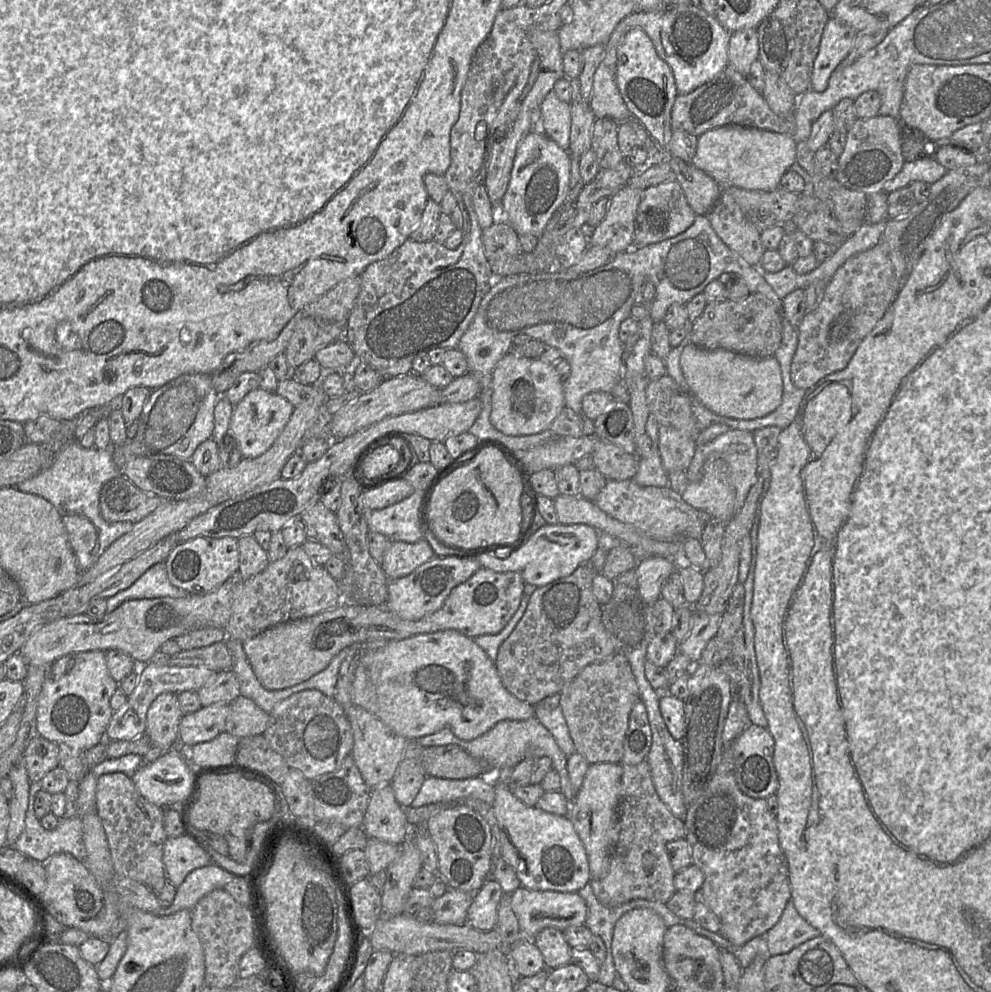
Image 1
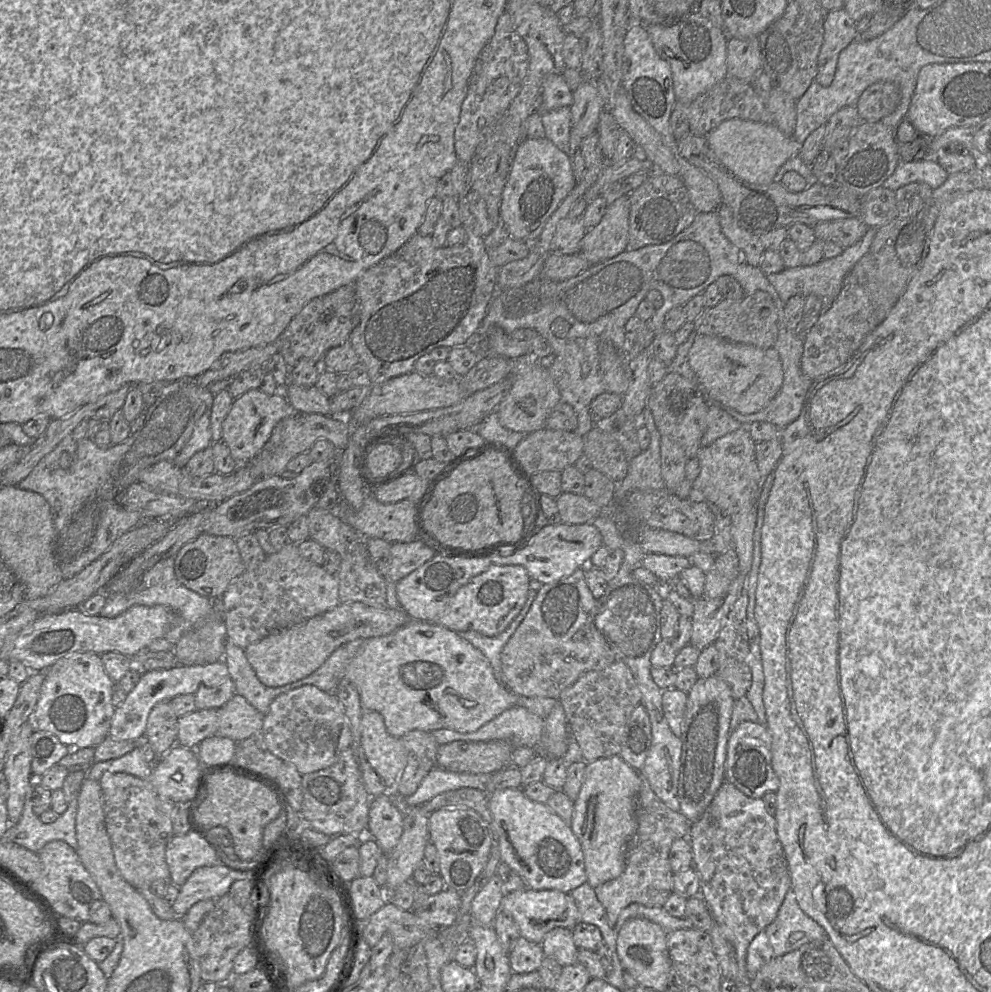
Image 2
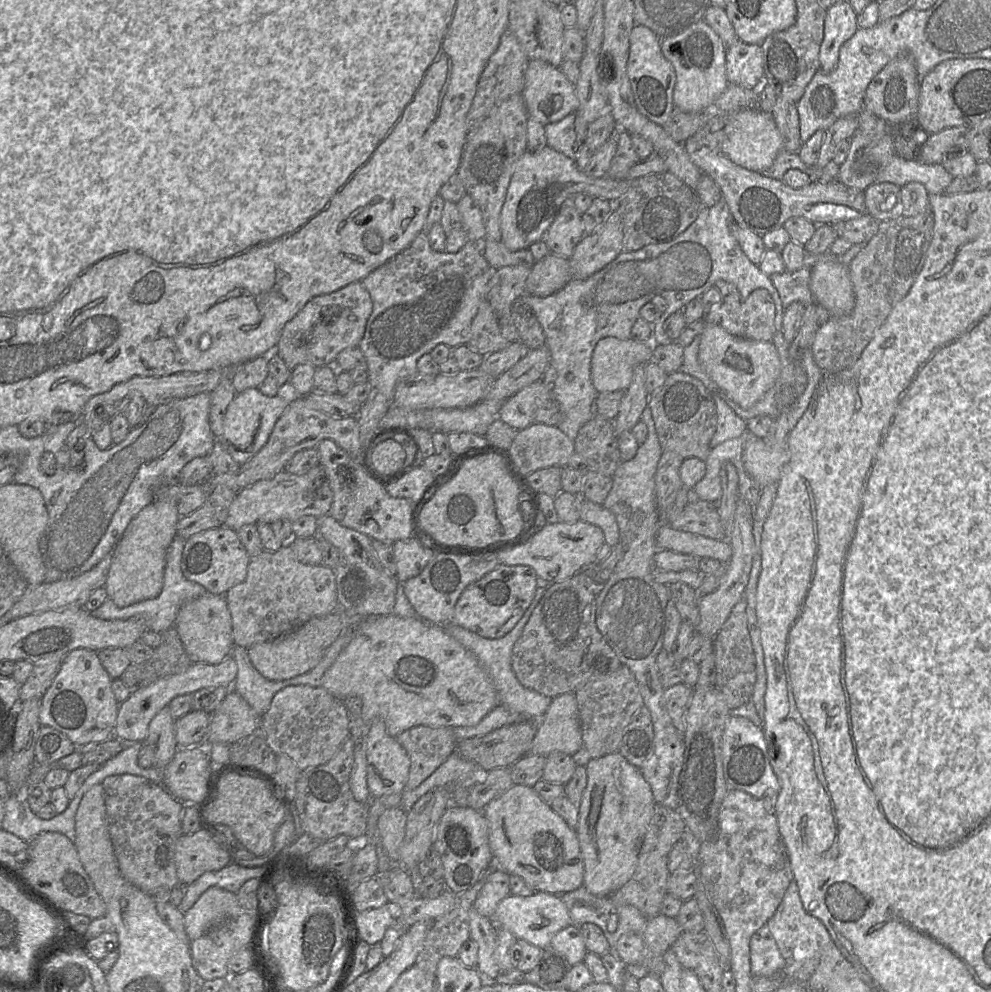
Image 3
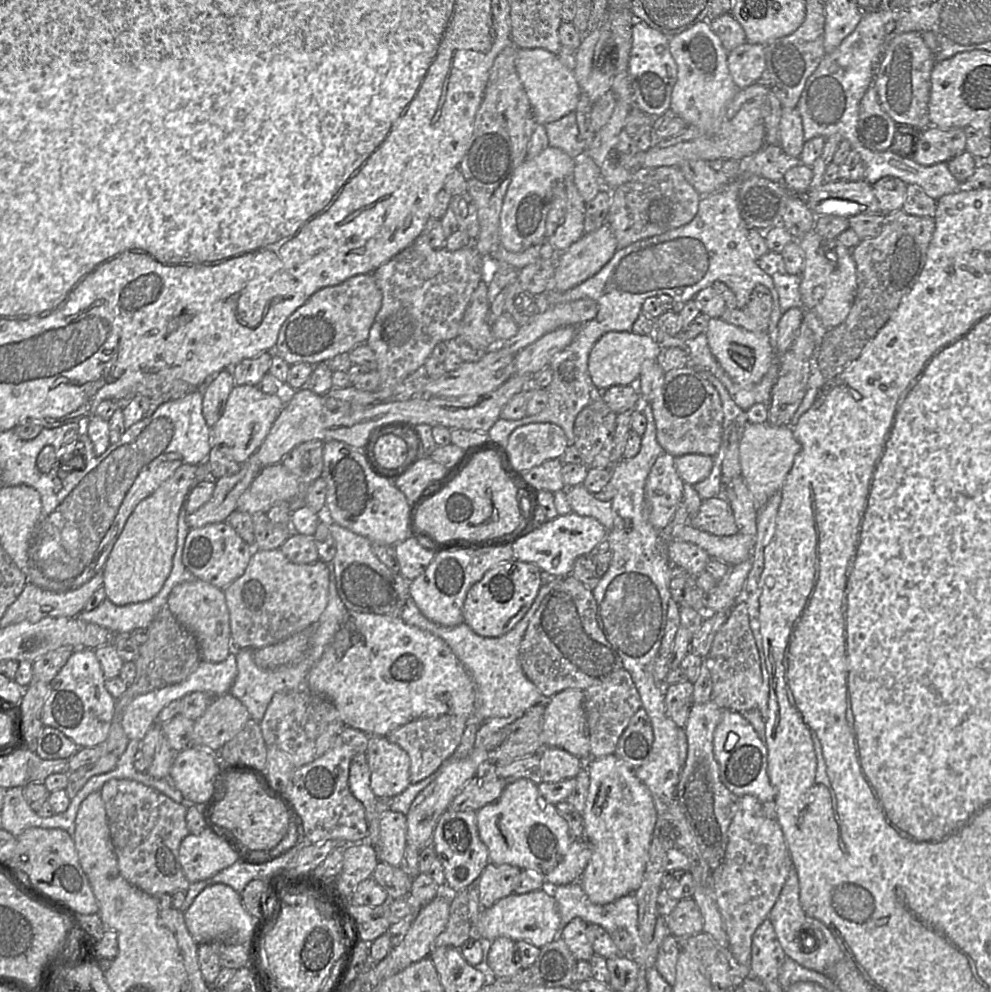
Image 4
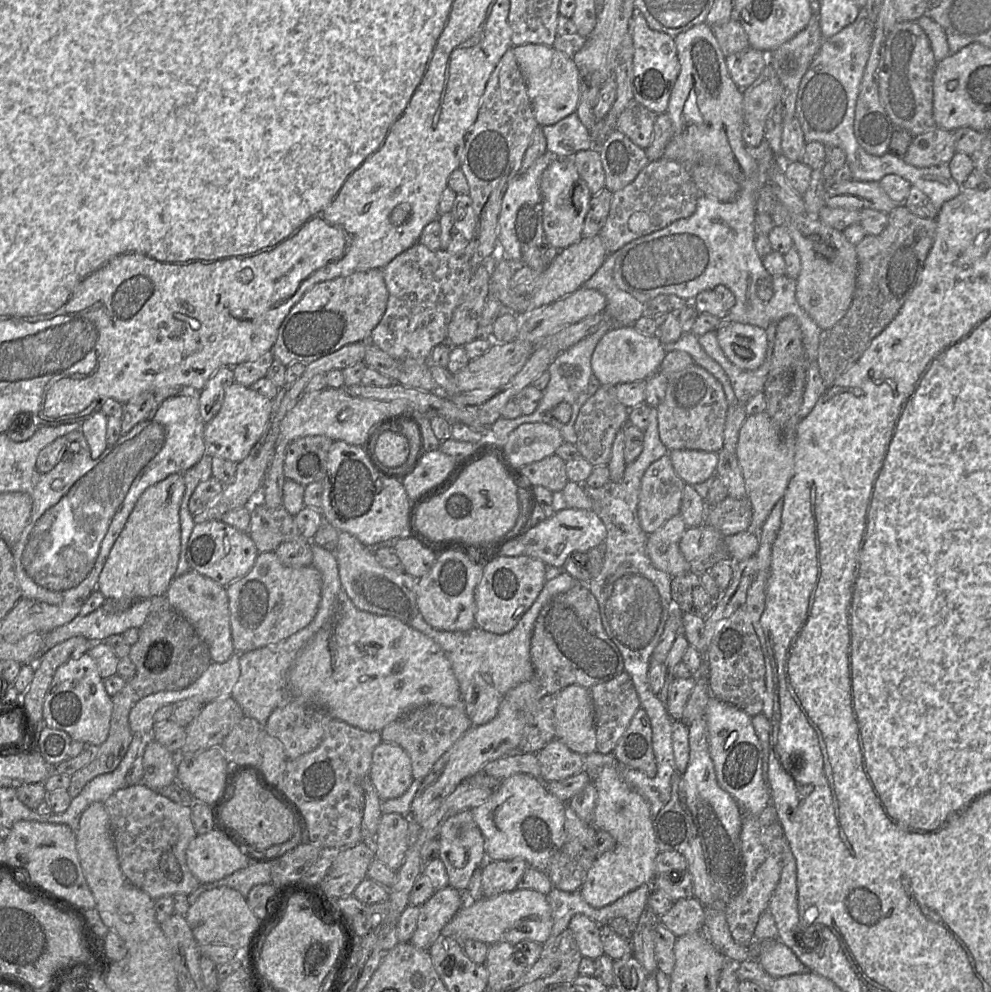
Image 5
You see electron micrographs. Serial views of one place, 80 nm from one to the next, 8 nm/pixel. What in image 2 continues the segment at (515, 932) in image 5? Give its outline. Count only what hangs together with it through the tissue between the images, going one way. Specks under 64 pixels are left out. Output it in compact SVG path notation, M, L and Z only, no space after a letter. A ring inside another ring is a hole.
M525 888L505 893L501 910L512 917L520 936L541 944L545 935L554 928L573 929L580 922L580 913L570 893L558 890L533 890Z

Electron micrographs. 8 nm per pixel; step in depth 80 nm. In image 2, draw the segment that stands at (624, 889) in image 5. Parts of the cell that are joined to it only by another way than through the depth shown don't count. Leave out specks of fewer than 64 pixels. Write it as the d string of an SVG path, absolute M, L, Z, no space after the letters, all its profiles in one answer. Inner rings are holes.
M620 755L597 759L586 765L570 827L580 842L587 883L592 888L617 878L625 869L628 842L637 828L635 799L641 781L641 774Z

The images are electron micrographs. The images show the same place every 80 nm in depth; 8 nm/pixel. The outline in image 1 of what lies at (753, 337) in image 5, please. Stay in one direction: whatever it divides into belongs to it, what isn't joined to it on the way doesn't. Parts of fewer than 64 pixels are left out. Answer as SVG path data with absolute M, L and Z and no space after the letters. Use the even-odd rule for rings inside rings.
M689 344L681 354L680 366L693 399L719 416L744 420L761 418L781 403L783 381L775 356L754 358L725 349L704 350Z

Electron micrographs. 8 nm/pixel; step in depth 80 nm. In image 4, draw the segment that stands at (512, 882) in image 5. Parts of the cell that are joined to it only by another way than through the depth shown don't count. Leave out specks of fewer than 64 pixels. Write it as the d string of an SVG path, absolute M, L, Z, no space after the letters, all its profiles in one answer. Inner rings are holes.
M488 862L478 878L479 902L482 908L489 908L501 898L514 893L515 879L521 872L517 866Z

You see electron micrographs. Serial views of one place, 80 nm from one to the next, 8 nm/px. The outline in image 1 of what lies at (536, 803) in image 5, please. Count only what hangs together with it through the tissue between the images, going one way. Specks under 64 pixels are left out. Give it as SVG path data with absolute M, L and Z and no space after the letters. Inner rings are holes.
M494 777L490 778L495 783L495 799L492 804L494 814L497 818L498 826L501 834L501 856L504 860L514 869L518 879L521 882L521 886L524 886L531 890L546 890L546 891L560 891L560 892L578 892L583 888L588 882L590 883L591 875L589 870L588 857L584 848L583 843L581 842L578 834L575 831L575 828L570 821L568 815L560 816L551 814L543 811L542 809L536 806L527 806L522 801L520 801L516 796L514 796L512 790L505 782L495 781Z

